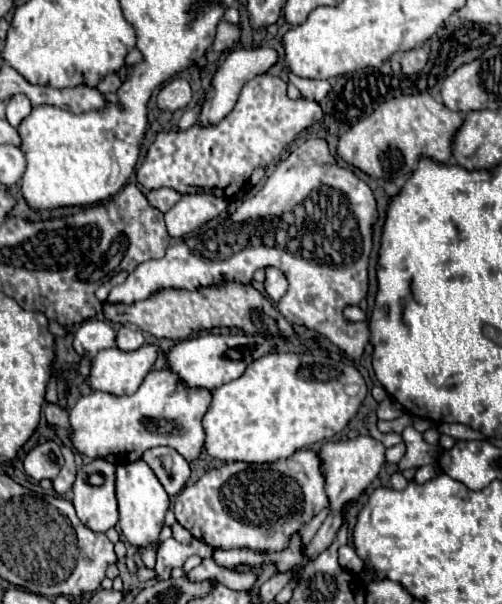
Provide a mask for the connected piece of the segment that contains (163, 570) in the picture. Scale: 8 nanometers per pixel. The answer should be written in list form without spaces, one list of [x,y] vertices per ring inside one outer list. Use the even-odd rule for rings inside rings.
[[[174,538],[160,542],[156,552],[158,552],[158,560],[156,560],[154,570],[156,570],[158,580],[168,580],[172,568],[184,566],[184,562],[190,556],[200,556],[200,558],[212,556],[212,548],[200,540],[192,540],[192,544],[180,544]]]

